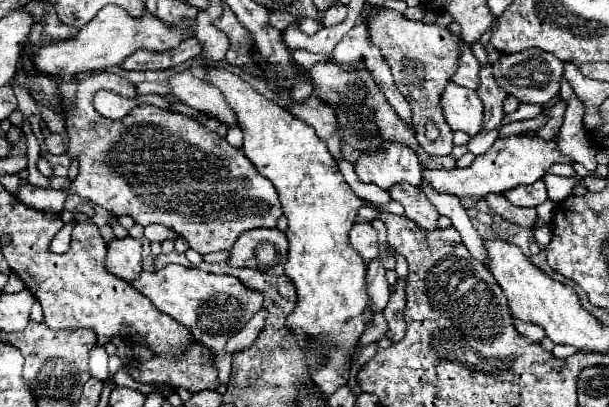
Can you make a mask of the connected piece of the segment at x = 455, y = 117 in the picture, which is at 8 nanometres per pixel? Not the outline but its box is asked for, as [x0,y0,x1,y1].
[441,82,483,138]

